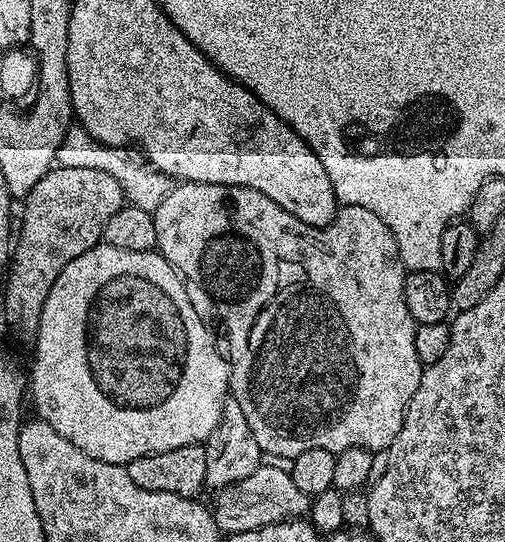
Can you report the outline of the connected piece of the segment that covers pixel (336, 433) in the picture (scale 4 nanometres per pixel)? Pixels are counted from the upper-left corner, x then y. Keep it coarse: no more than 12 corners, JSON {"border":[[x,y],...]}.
{"border":[[178,183],[266,453],[385,448],[423,388],[393,231]]}

